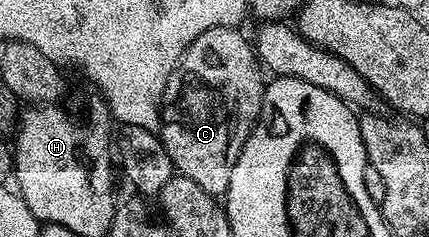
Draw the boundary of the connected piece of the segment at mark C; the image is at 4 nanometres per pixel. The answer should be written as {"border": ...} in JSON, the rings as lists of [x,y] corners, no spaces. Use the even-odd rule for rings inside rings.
{"border":[[[214,28],[205,30],[184,51],[177,68],[180,73],[184,72],[191,80],[204,84],[207,89],[203,96],[179,96],[183,84],[178,75],[168,78],[163,91],[163,103],[159,118],[158,136],[163,140],[165,150],[168,151],[172,160],[174,171],[178,175],[189,178],[201,186],[210,196],[219,198],[226,193],[229,186],[229,178],[233,178],[233,166],[249,138],[249,134],[259,121],[259,111],[263,105],[263,89],[265,87],[264,69],[259,63],[259,57],[250,39],[242,36],[239,28]]]}

